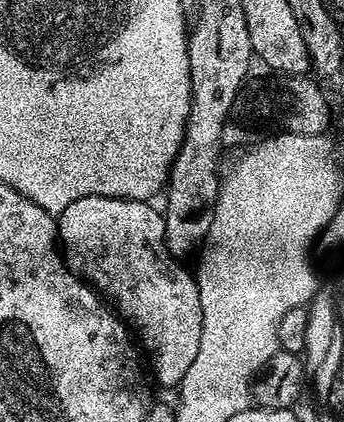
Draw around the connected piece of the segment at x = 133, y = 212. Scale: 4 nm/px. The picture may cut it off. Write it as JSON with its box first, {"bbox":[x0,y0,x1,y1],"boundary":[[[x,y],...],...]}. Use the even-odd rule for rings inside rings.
{"bbox":[57,196,203,390],"boundary":[[[90,196],[89,198],[77,198],[77,202],[69,202],[69,206],[65,206],[63,212],[57,216],[57,240],[61,245],[62,255],[65,257],[67,267],[75,273],[76,276],[87,281],[100,297],[134,331],[139,331],[138,339],[143,339],[142,347],[155,355],[155,372],[159,375],[159,380],[165,387],[171,390],[178,389],[179,383],[185,378],[185,374],[189,374],[189,366],[193,366],[193,358],[197,358],[197,350],[201,350],[201,322],[203,315],[201,314],[201,296],[198,293],[198,282],[193,275],[192,269],[182,268],[177,261],[174,260],[172,249],[168,248],[165,242],[165,222],[163,221],[163,212],[154,208],[154,203],[145,200],[122,200],[121,198],[105,198],[104,196]]]}

